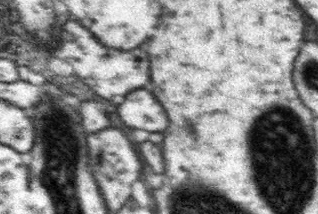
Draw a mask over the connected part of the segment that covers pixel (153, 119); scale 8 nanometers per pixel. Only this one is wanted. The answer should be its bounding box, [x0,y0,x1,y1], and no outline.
[118,90,168,132]

